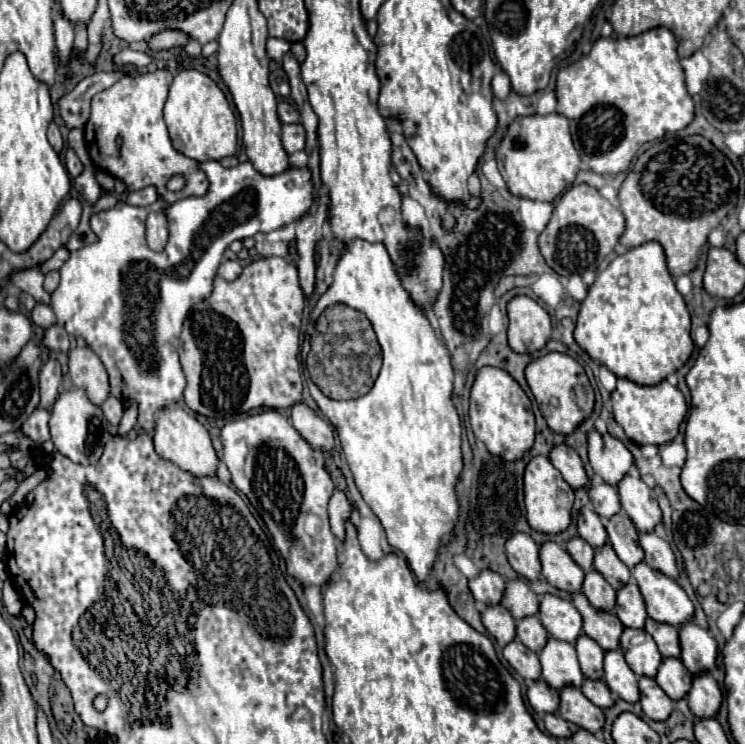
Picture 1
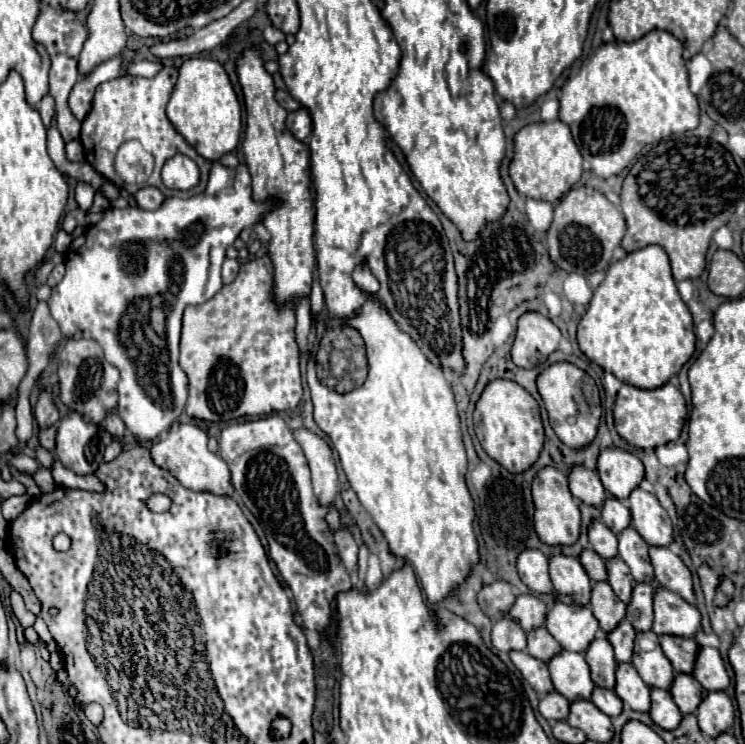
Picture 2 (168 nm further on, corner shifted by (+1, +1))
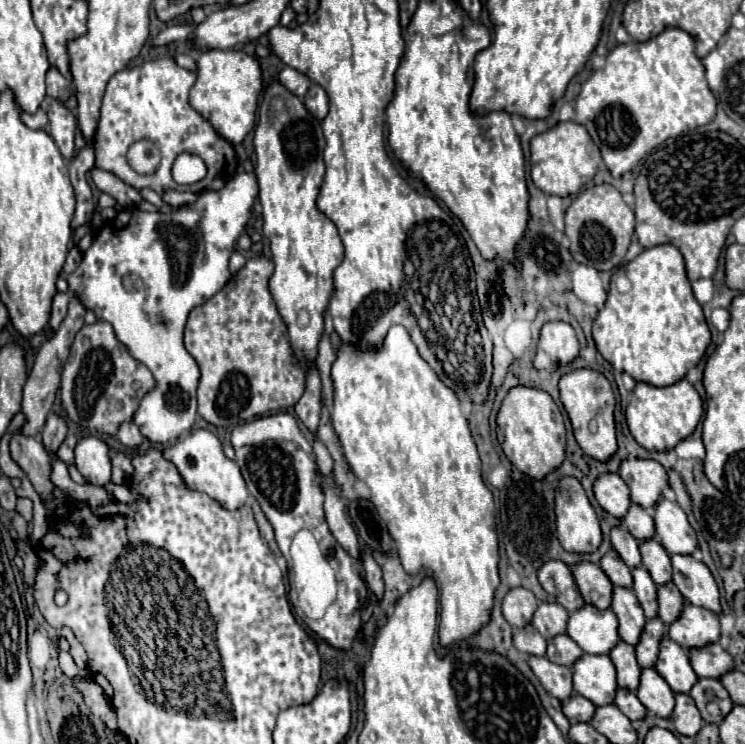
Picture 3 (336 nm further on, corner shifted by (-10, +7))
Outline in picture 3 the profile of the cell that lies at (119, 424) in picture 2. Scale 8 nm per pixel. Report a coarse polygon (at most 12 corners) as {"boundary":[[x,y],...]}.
{"boundary":[[133,421],[121,423],[117,439],[125,447],[143,443],[143,435]]}

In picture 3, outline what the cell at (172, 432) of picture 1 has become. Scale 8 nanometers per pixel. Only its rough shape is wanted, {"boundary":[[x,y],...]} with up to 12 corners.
{"boundary":[[211,431],[163,449],[187,487],[227,509],[247,503],[239,465]]}

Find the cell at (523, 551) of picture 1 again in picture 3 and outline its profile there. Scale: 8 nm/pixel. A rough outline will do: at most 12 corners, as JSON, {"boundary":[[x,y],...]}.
{"boundary":[[557,559],[537,571],[541,587],[569,613],[583,605],[571,569]]}

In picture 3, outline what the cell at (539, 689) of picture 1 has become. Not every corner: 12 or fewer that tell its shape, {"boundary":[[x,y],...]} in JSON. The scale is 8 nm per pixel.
{"boundary":[[573,693],[563,701],[563,713],[571,723],[589,721],[595,705]]}

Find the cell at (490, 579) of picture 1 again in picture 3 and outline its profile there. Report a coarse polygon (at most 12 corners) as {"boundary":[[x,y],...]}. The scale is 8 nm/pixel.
{"boundary":[[525,587],[509,589],[503,597],[503,617],[513,627],[531,623],[535,595]]}

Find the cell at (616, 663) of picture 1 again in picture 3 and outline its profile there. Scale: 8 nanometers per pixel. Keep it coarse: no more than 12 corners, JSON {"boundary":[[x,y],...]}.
{"boundary":[[653,667],[641,669],[637,699],[671,717],[675,693]]}

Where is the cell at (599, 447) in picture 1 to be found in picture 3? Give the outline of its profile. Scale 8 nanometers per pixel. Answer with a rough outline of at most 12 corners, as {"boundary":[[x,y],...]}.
{"boundary":[[623,459],[631,501],[653,507],[667,487],[653,459]]}

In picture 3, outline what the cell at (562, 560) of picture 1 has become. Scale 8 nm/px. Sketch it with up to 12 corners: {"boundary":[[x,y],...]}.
{"boundary":[[579,561],[571,573],[585,603],[611,605],[613,583],[599,565]]}

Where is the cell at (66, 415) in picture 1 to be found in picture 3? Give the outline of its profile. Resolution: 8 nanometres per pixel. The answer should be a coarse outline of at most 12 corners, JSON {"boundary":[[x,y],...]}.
{"boundary":[[85,435],[75,445],[75,465],[93,485],[111,479],[109,447]]}

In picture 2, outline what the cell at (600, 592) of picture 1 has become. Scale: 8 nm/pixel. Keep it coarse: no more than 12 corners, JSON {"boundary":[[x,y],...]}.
{"boundary":[[606,581],[592,585],[590,605],[604,633],[626,617]]}

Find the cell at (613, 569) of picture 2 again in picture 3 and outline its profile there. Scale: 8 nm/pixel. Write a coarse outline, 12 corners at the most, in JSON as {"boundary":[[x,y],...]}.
{"boundary":[[643,565],[633,567],[633,593],[645,615],[655,617],[657,585]]}

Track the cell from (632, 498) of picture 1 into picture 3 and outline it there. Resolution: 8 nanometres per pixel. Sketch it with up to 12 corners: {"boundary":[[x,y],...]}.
{"boundary":[[655,505],[655,535],[671,555],[687,555],[697,537],[685,511]]}

